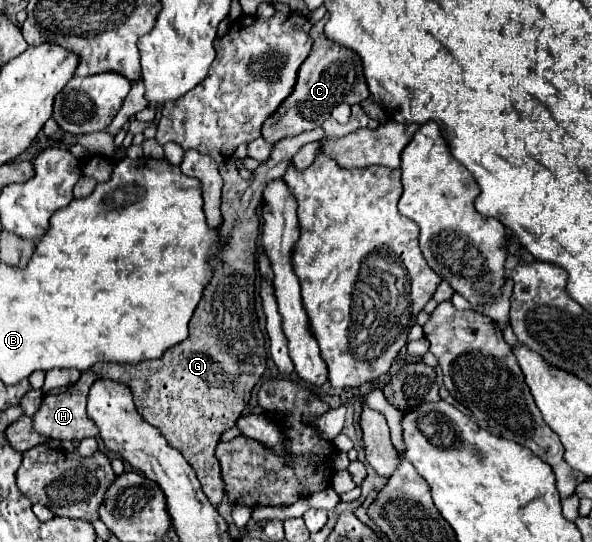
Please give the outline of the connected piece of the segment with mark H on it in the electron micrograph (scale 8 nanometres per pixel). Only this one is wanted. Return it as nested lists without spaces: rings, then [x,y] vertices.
[[[86,370],[82,372],[80,380],[76,384],[72,384],[66,392],[58,394],[58,396],[52,396],[48,394],[40,406],[40,410],[34,414],[34,428],[48,436],[48,438],[54,438],[54,440],[82,440],[82,438],[88,438],[88,436],[98,436],[98,428],[96,424],[88,418],[86,414],[86,398],[88,398],[88,390],[90,386],[98,380],[100,376],[94,372],[94,370]]]

